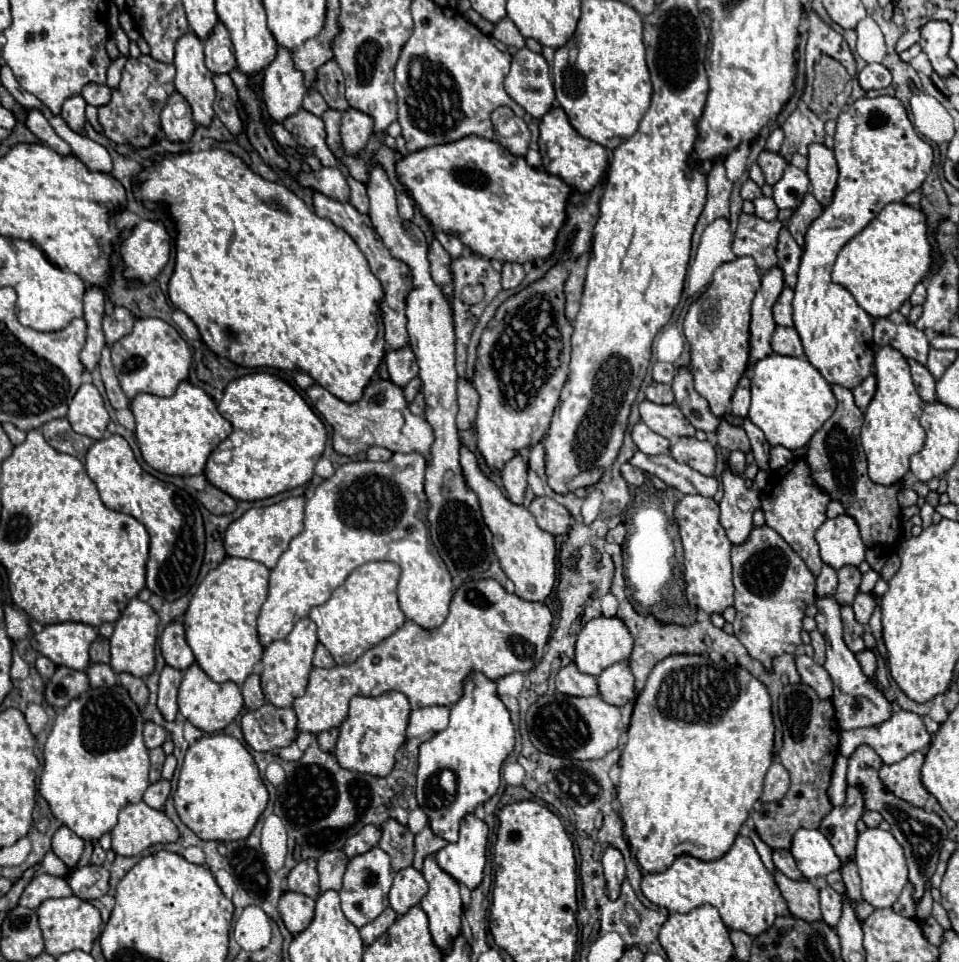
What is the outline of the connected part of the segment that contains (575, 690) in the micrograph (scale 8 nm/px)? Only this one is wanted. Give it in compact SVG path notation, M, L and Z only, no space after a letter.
M574 663L562 667L556 675L556 691L572 697L596 697L598 685L592 675L584 675Z

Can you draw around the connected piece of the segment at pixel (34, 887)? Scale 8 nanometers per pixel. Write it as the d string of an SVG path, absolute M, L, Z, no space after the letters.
M36 875L30 885L26 885L24 893L20 895L18 905L28 907L28 909L38 909L42 901L52 899L52 897L70 897L72 889L68 887L64 877L54 877L54 875Z

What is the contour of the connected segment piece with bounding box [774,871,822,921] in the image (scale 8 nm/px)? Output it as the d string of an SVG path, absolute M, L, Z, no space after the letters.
M780 871L774 873L776 885L782 891L782 897L788 903L788 909L792 917L798 917L802 921L820 921L820 893L810 881L792 881Z

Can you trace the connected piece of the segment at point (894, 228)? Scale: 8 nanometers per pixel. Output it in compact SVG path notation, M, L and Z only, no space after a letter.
M904 203L886 205L856 237L852 237L834 263L832 281L848 289L856 303L874 319L898 311L932 263L926 223L920 209Z

